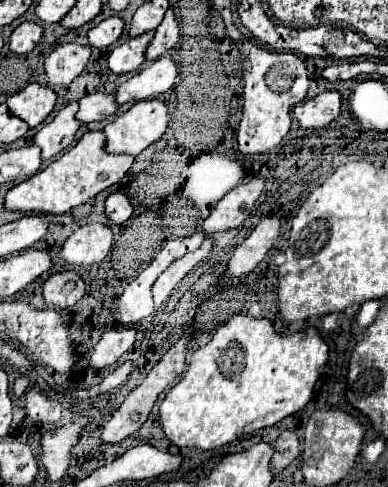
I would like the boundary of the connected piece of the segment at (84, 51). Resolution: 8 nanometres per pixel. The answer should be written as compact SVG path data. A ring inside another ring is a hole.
M81 44L57 46L45 60L45 74L49 78L49 84L51 86L71 84L85 70L89 56L91 56L89 46Z

